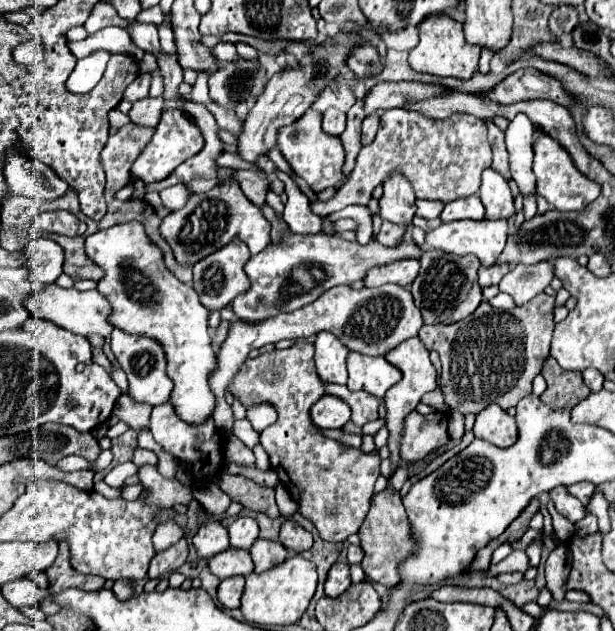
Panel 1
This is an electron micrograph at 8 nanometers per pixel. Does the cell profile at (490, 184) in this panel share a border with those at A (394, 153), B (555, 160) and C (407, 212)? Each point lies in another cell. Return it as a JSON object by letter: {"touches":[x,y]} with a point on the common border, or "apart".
{"A":{"touches":[481,178]},"B":"apart","C":"apart"}

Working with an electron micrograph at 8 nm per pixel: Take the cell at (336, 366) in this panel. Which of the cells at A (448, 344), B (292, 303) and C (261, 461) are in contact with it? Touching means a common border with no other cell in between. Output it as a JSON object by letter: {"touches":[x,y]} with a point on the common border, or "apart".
{"A":"apart","B":"apart","C":"apart"}

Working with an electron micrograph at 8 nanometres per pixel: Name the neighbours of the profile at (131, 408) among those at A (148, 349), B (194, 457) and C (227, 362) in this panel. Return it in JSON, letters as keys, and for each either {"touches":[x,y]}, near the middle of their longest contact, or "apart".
{"A":{"touches":[138,401]},"B":{"touches":[149,418]},"C":"apart"}

